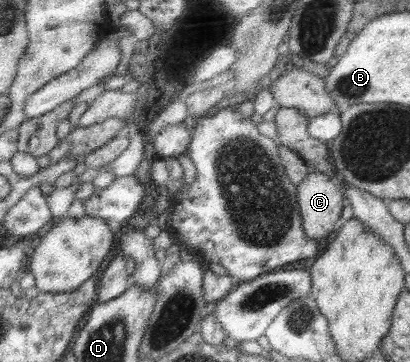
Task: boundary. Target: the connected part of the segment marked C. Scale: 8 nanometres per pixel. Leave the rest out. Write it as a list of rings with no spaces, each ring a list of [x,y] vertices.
[[[309,171],[296,192],[303,233],[314,241],[327,242],[346,203],[340,180]]]

